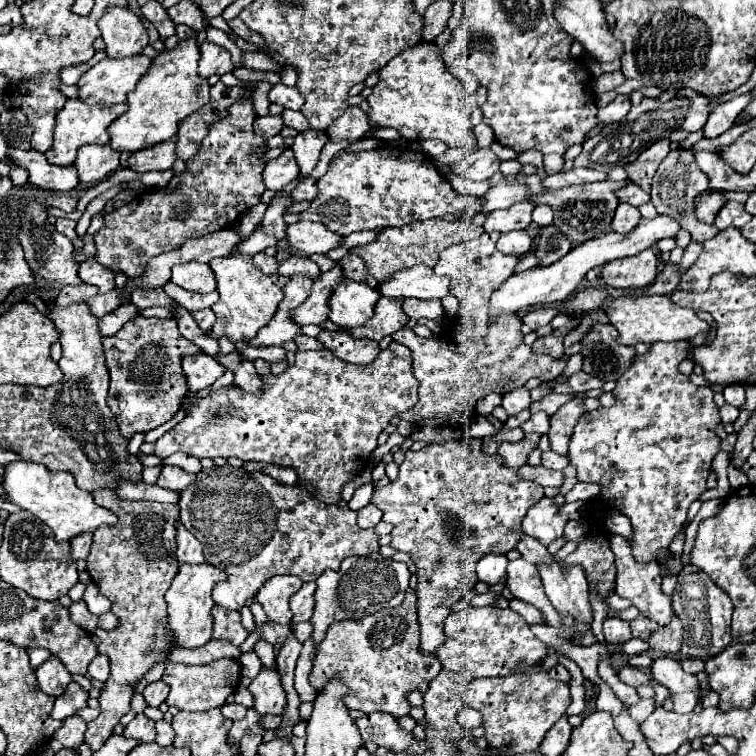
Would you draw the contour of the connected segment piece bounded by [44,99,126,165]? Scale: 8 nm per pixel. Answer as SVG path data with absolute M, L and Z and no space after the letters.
M68 99L66 105L62 107L62 111L56 115L56 127L54 127L54 143L52 143L52 149L48 149L44 155L50 163L54 165L74 165L76 161L76 153L82 145L86 143L100 143L100 145L106 145L110 135L108 135L108 127L110 123L120 117L122 113L126 111L126 103L122 105L114 105L114 107L108 107L108 105L88 105L88 103L82 103L80 99Z

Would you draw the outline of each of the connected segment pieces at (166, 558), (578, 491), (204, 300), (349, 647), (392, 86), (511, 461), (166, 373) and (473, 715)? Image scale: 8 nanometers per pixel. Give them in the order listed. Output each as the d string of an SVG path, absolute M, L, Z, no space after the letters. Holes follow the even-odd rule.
M100 489L92 495L96 503L108 507L118 521L116 527L100 527L100 531L94 533L92 551L86 559L88 571L100 593L112 601L114 613L124 617L124 627L110 631L98 627L91 634L98 653L110 657L110 677L100 695L100 715L88 723L84 733L84 743L96 751L112 735L120 717L130 711L130 699L134 695L130 683L138 683L154 663L164 661L164 653L172 647L164 635L164 593L178 571L176 523L180 509L178 505L156 501L118 501L110 489Z
M576 483L566 495L566 503L572 503L572 501L582 501L582 499L594 499L600 491L600 485L592 485L592 483Z
M166 283L164 285L164 291L174 299L174 301L180 301L180 305L184 307L184 309L188 309L190 313L192 311L196 311L196 309L202 309L202 307L212 307L212 303L216 303L216 299L218 299L218 293L216 291L212 291L212 293L206 293L206 295L202 295L202 293L188 293L186 289L176 289L176 285L174 283Z
M408 589L406 599L392 611L376 611L374 615L366 615L364 619L354 619L348 623L332 623L332 627L326 631L326 637L318 645L314 669L308 679L318 693L328 681L340 679L348 687L348 695L344 697L348 709L358 709L364 713L384 711L404 717L410 709L406 693L424 693L440 669L442 665L438 657L424 655L420 651L416 593Z
M420 43L414 45L412 49L404 49L396 59L392 59L386 67L378 71L378 85L372 89L368 97L368 121L372 123L368 129L368 139L374 139L374 133L382 127L392 127L396 129L404 139L408 141L418 141L418 139L438 139L446 143L448 147L462 147L468 153L476 147L476 137L470 125L470 107L466 103L466 89L462 87L460 79L452 75L441 55L438 47L434 43Z
M532 433L532 435L524 435L524 439L520 443L514 443L514 445L502 443L498 447L498 457L504 459L506 467L520 469L522 465L526 465L526 459L532 453L532 449L538 447L538 441L540 441L540 435Z
M134 317L124 327L112 335L112 337L102 337L104 353L106 353L106 365L110 369L110 393L108 393L108 407L114 411L118 417L118 431L120 435L130 441L132 435L136 433L148 433L150 429L156 429L158 425L166 423L172 419L182 405L182 399L188 393L188 385L180 367L180 359L190 353L198 353L194 343L188 343L176 327L174 319L146 319L146 317ZM132 371L140 371L140 377L134 377Z
M464 707L464 711L458 715L458 721L462 727L466 729L476 729L482 725L482 717L480 717L480 711L472 709L472 707Z

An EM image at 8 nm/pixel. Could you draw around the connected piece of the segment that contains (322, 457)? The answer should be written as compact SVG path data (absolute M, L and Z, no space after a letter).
M390 343L388 349L370 365L352 365L334 357L328 349L320 351L298 351L294 365L280 375L262 375L264 395L248 395L236 385L228 385L210 391L206 397L196 399L188 409L186 417L164 433L154 447L156 457L170 457L176 451L202 457L238 457L242 461L274 463L292 467L298 473L298 483L312 483L318 491L318 499L324 503L338 503L340 489L344 483L354 479L364 467L372 451L378 447L376 439L380 431L402 411L408 411L418 401L418 379L412 373L410 349L400 343Z

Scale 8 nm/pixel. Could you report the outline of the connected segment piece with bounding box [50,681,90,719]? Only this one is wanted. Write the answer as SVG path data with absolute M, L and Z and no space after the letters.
M72 681L66 691L56 697L54 701L54 709L52 709L52 719L66 719L70 715L74 715L78 709L86 707L86 701L88 701L88 691L84 691L76 681Z

